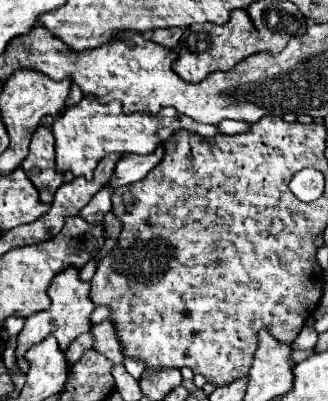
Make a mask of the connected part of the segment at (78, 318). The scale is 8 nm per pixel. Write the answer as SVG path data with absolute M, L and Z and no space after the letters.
M67 267L53 279L53 283L49 287L49 297L51 297L49 311L39 313L39 315L29 315L23 331L17 335L17 363L19 363L21 371L27 371L27 361L23 359L25 351L31 345L43 341L47 335L55 335L59 341L59 347L65 349L73 339L77 339L81 333L87 333L91 329L89 315L93 313L95 303L89 297L89 289L91 289L91 283L81 281L77 267Z

